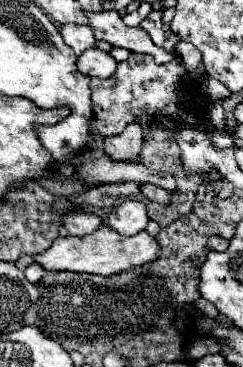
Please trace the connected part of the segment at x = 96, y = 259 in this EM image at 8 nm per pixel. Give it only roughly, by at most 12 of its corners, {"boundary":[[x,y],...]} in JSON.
{"boundary":[[147,230],[55,238],[45,270],[111,276],[159,256]]}

